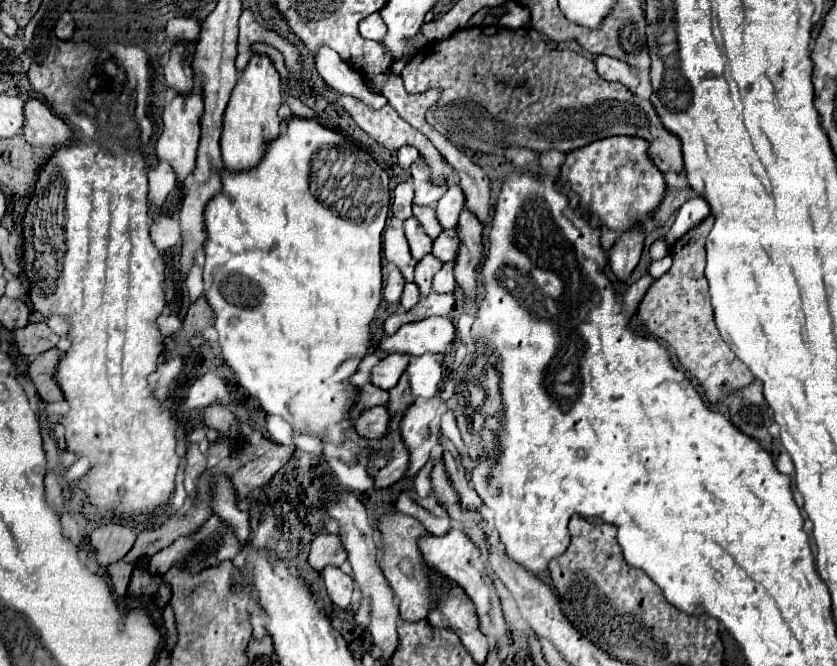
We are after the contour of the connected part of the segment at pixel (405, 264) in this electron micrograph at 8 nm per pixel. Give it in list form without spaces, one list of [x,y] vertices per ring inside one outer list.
[[[388,227],[384,231],[382,251],[384,251],[386,261],[392,261],[392,263],[398,265],[398,269],[404,273],[404,279],[406,281],[414,281],[414,269],[416,269],[418,261],[412,259],[410,247],[408,247],[408,241],[406,241],[402,229]]]

